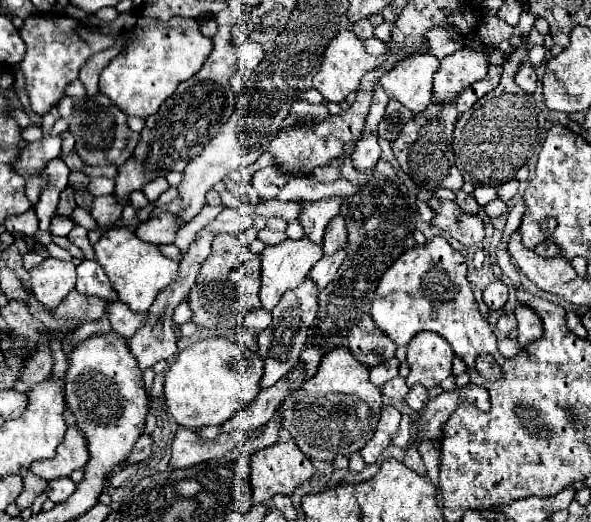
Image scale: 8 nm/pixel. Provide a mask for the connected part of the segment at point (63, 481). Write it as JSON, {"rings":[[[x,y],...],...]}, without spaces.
{"rings":[[[58,478],[58,480],[52,480],[52,482],[48,484],[46,496],[48,496],[54,504],[60,504],[60,502],[68,500],[74,492],[76,492],[76,484],[74,484],[70,478]]]}

